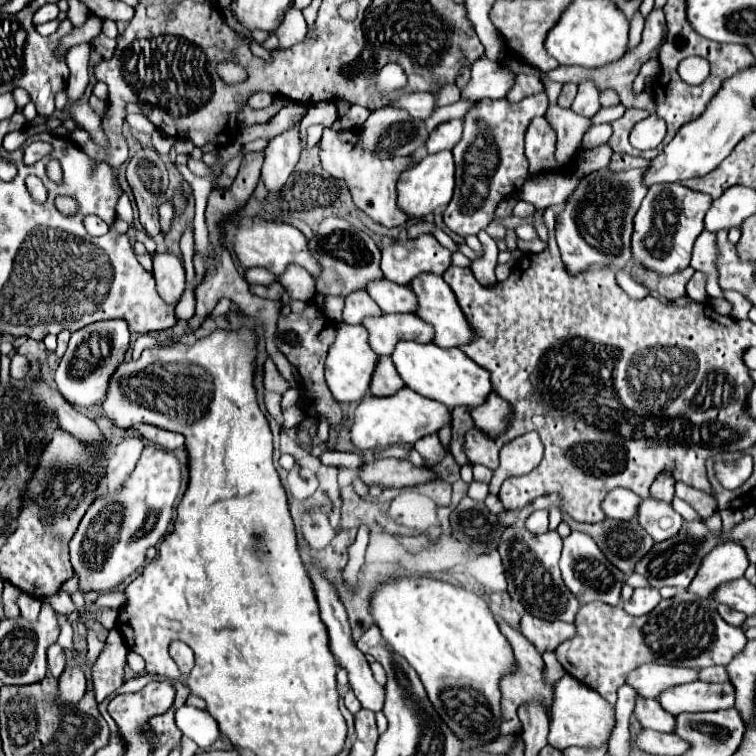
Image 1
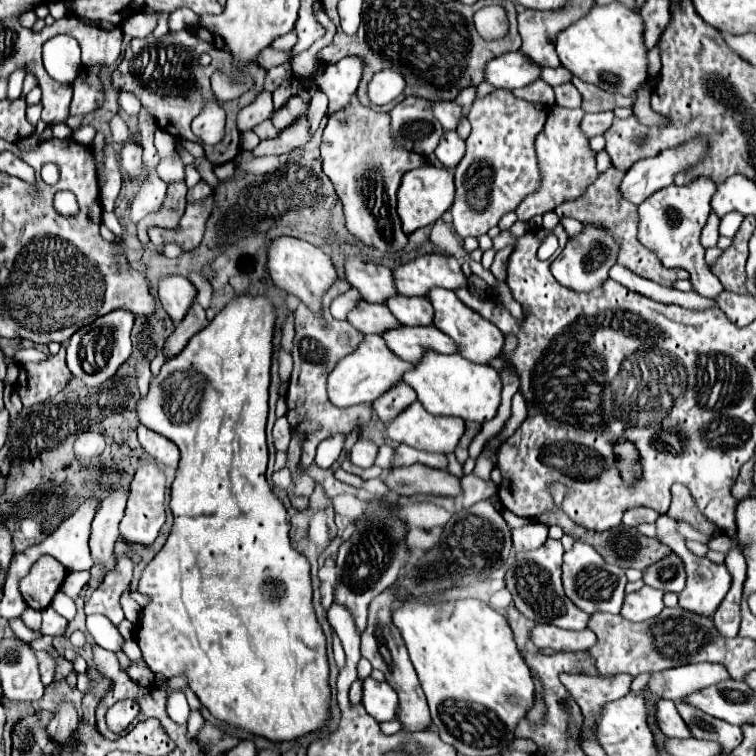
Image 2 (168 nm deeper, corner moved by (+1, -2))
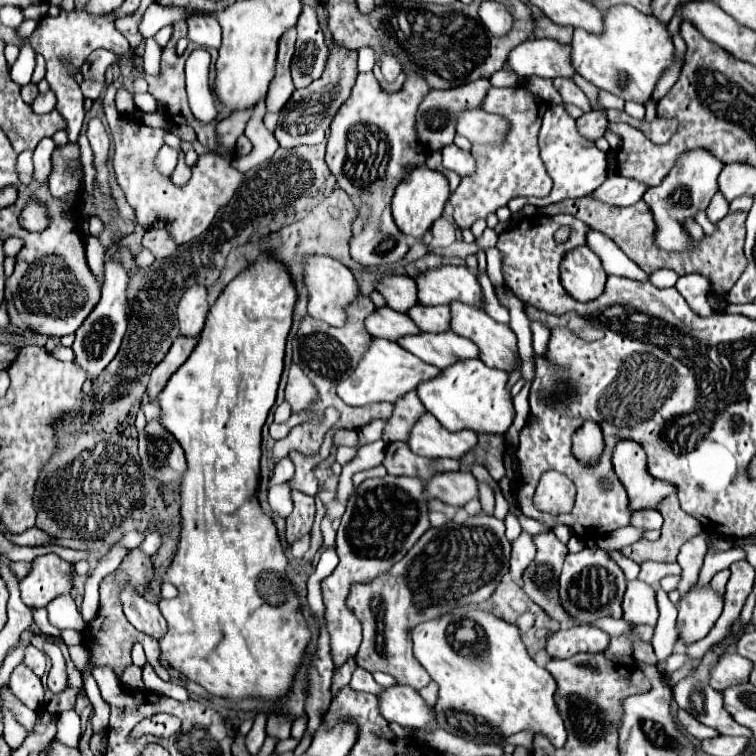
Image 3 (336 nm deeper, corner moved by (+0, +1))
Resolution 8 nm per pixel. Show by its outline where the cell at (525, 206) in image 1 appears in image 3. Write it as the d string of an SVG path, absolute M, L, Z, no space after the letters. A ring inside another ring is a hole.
M551 106L545 112L543 126L539 130L539 150L541 150L541 160L545 164L545 170L547 170L547 174L553 180L553 190L545 198L517 196L517 198L509 200L507 206L509 206L511 212L519 212L525 204L549 206L549 204L561 202L565 198L581 198L581 196L587 196L595 188L599 188L599 184L603 184L603 180L607 178L607 160L605 160L605 154L591 140L583 138L577 132L575 120L565 112L563 106Z

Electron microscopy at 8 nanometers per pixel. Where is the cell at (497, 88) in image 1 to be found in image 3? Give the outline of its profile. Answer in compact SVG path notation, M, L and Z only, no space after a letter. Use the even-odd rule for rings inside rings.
M531 38L523 42L511 52L507 66L521 78L573 78L577 74L571 64L571 44L559 44L557 40Z

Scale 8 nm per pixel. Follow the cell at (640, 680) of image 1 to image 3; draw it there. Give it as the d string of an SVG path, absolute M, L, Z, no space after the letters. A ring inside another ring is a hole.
M727 652L719 658L719 662L713 666L711 670L711 678L709 684L717 690L725 690L731 688L735 684L743 684L749 682L749 674L751 674L751 660L739 656L737 652Z

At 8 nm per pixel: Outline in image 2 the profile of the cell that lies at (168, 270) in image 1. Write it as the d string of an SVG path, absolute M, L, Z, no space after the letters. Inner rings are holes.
M164 275L158 283L158 299L174 321L182 321L196 297L196 287L180 275Z

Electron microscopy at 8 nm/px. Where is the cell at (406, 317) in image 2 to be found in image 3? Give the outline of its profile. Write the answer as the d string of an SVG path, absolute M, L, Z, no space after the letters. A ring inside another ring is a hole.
M417 304L409 310L409 318L423 332L447 332L451 330L451 310L447 306L423 306Z

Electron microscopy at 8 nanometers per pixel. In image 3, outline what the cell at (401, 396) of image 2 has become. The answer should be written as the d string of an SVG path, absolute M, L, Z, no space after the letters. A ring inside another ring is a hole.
M409 392L401 400L395 402L393 416L387 420L385 432L383 432L383 442L395 442L395 440L407 440L415 420L425 414L425 408L417 396L417 392Z

